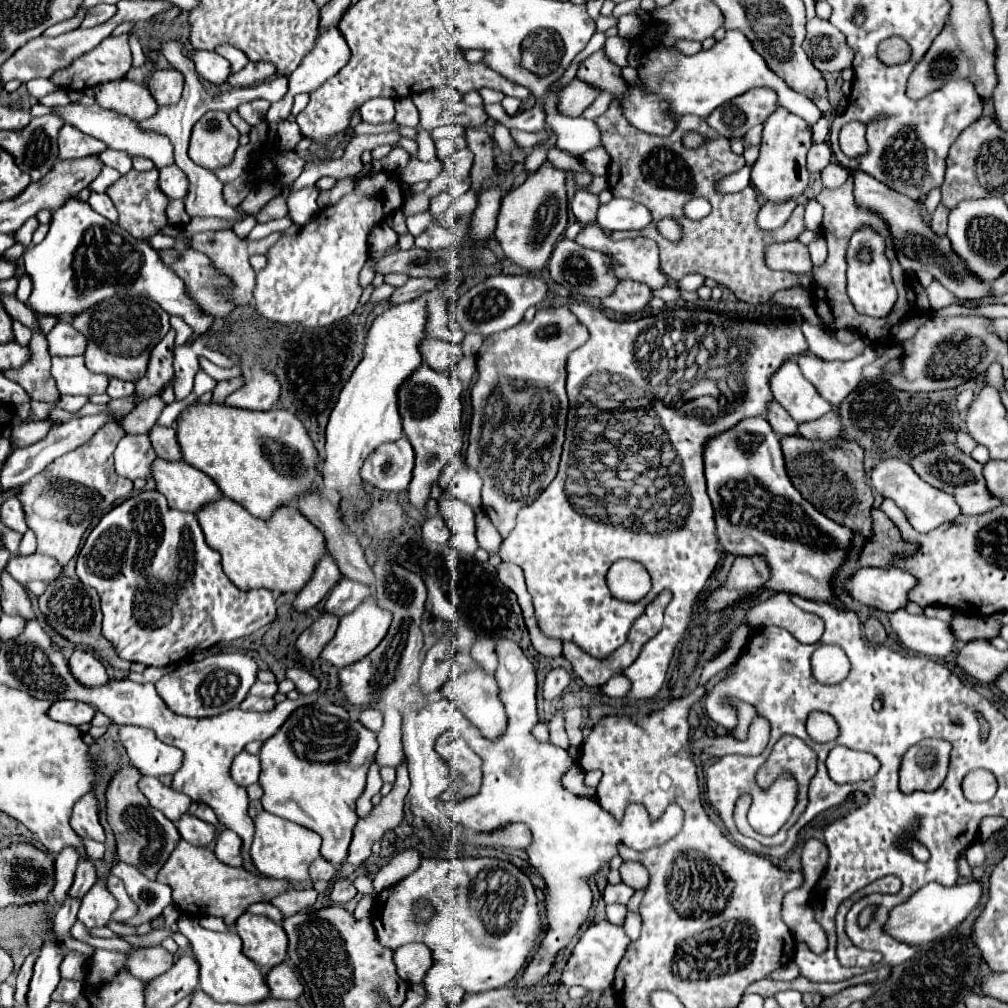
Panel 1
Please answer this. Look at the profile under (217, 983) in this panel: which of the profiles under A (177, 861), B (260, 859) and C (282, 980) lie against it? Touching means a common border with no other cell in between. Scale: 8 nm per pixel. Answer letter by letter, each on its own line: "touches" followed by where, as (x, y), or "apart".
A: touches (190, 915)
B: apart
C: touches (266, 983)

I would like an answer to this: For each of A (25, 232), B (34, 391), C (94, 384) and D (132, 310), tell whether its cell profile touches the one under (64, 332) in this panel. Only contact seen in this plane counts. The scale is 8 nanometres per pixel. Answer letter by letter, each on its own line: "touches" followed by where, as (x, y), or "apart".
A: apart
B: touches (47, 345)
C: touches (66, 355)
D: touches (80, 333)

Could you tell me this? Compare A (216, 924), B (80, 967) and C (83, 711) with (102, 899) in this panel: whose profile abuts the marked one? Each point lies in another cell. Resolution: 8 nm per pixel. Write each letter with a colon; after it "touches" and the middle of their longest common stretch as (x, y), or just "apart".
A: apart
B: apart
C: apart

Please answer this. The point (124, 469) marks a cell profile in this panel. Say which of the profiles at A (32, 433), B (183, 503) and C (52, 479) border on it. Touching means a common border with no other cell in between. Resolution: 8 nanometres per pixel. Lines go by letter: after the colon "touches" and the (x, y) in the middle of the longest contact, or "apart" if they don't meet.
A: apart
B: touches (151, 473)
C: touches (114, 464)

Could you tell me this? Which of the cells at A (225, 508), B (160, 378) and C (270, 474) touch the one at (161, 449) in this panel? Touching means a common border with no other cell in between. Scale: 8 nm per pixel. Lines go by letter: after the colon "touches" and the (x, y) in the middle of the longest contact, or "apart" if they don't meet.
A: apart
B: apart
C: touches (177, 442)

